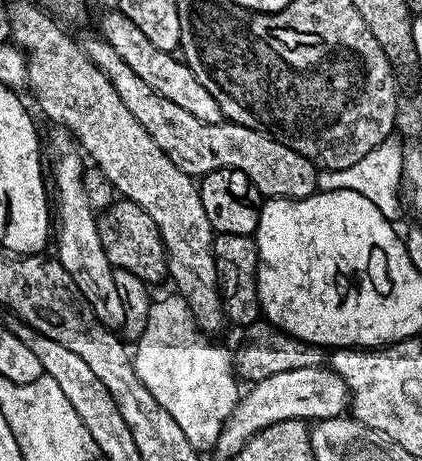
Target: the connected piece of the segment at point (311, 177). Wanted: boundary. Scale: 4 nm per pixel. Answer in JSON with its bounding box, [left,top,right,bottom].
[77,32,319,200]

